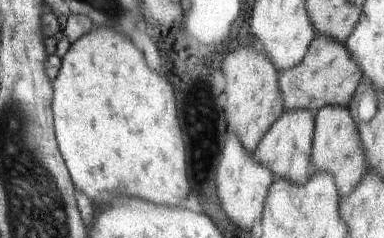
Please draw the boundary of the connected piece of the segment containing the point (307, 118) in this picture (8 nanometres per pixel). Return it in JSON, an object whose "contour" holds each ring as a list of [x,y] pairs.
{"contour":[[[298,109],[298,111],[286,111],[281,113],[270,131],[262,141],[258,143],[256,151],[253,153],[254,159],[270,169],[274,178],[286,179],[294,185],[304,185],[314,172],[313,164],[313,138],[314,138],[315,115],[308,109]]]}

